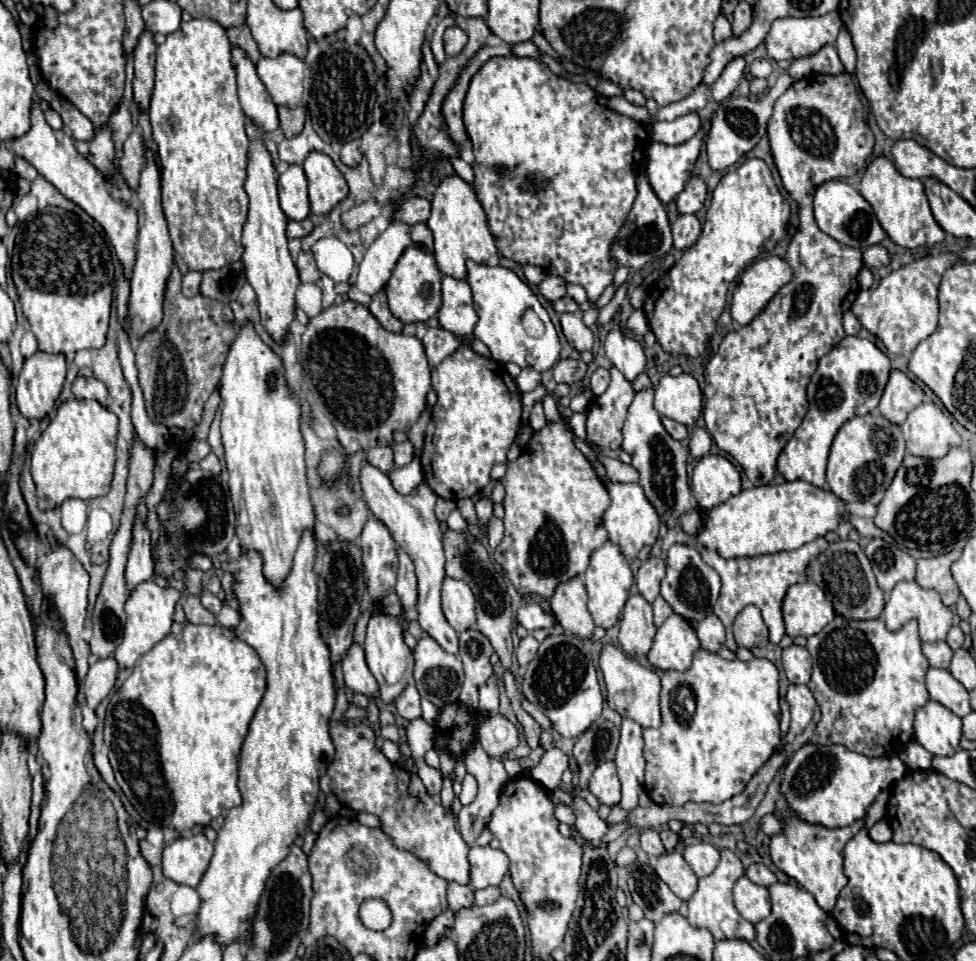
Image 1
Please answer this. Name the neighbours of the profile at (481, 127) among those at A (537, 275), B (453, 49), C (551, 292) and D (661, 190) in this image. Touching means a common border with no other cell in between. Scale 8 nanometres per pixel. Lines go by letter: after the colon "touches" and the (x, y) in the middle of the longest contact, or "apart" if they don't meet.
A: touches (537, 266)
B: apart
C: touches (559, 276)
D: touches (645, 155)

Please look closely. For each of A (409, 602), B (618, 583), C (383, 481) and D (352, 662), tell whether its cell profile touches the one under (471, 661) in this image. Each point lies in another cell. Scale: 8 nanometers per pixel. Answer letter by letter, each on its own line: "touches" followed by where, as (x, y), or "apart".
A: apart
B: apart
C: touches (458, 644)
D: apart

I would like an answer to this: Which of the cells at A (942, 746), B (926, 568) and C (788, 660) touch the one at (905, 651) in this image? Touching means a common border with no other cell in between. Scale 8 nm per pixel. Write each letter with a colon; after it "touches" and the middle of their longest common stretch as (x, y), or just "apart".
A: touches (914, 718)
B: apart
C: touches (811, 663)

